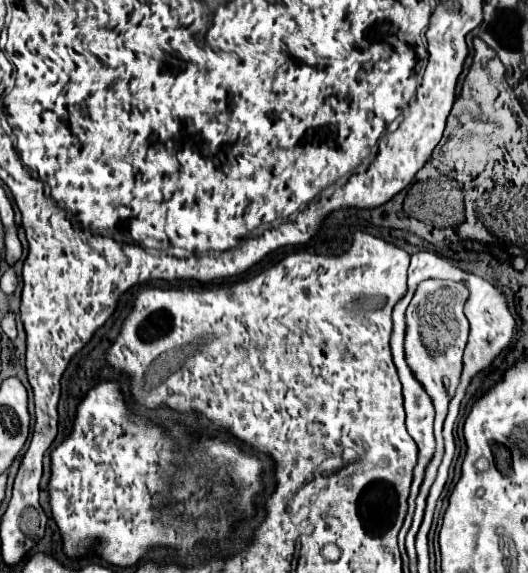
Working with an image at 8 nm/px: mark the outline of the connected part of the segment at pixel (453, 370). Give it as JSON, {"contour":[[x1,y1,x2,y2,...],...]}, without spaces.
{"contour":[[428,279,422,281,416,289,416,295,406,311,406,361,410,363,410,369,414,371,414,377,424,385,426,393,432,397,432,403,436,407,436,419,434,419,434,437,436,437,436,453,426,467,426,477,420,487,422,499,428,497,428,491,436,479,438,465,442,463,444,455,444,441,442,441,442,425,448,413,448,403,454,397,454,391,460,383,462,375,462,353,468,343,470,325,464,315,464,305,470,297,470,291,464,283,454,281,442,281,442,279]]}

